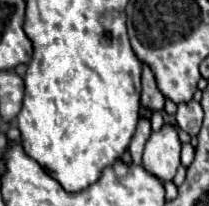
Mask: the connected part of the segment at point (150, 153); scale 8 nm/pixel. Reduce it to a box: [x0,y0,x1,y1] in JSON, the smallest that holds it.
[143,125,181,181]

